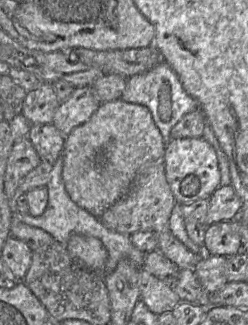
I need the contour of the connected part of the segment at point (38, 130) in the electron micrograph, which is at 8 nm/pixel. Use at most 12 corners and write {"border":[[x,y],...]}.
{"border":[[32,124],[27,137],[53,165],[66,136],[53,124]]}

